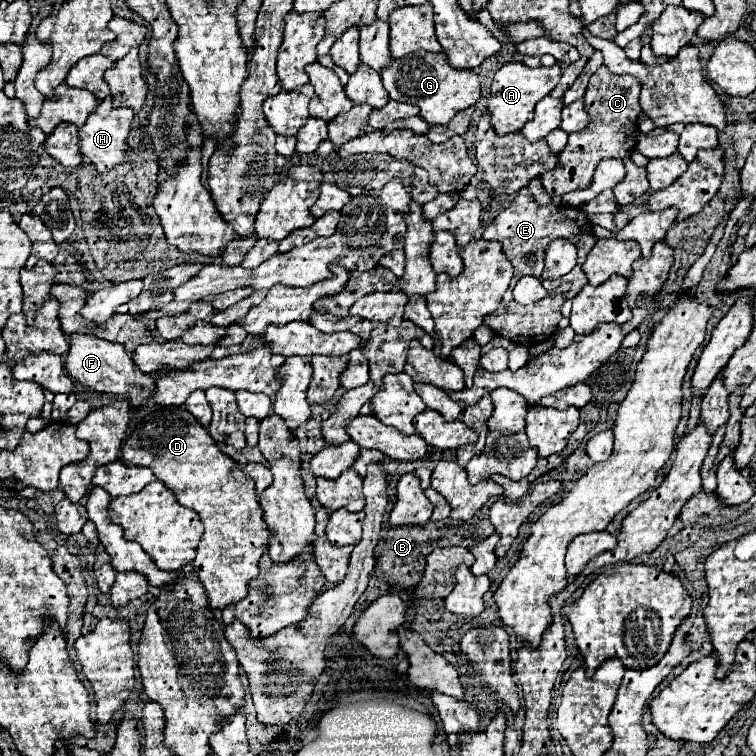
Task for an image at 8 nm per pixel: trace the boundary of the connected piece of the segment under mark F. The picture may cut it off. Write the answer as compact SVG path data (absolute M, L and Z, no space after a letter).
M77 334L69 336L69 352L65 356L65 368L73 380L83 384L89 390L95 388L119 388L121 396L127 396L133 406L145 404L155 386L155 378L143 374L131 360L131 356L125 352L125 348L117 342L107 342L97 336L89 334Z

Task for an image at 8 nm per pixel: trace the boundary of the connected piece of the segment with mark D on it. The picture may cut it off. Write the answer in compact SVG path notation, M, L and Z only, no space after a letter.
M145 406L131 428L129 438L121 448L121 462L125 466L151 468L159 482L163 482L185 508L199 514L205 524L203 538L193 562L201 584L205 586L209 606L225 608L247 596L247 584L259 574L259 558L267 550L269 530L263 520L263 510L257 502L253 480L241 466L225 456L209 432L181 408Z

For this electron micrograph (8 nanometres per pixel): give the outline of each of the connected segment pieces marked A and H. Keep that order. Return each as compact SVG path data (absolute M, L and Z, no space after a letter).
M509 62L509 64L501 66L493 78L491 96L487 102L487 112L491 116L493 130L499 136L509 134L509 132L519 132L529 120L533 120L535 104L555 88L559 78L561 78L561 68L557 64L551 68L545 68L545 66L527 68L519 62Z
M105 98L95 112L89 114L83 128L79 128L79 148L81 154L91 160L91 164L97 168L97 172L109 172L113 166L121 164L125 160L125 138L129 136L131 122L135 112L131 108L115 108L109 98Z

